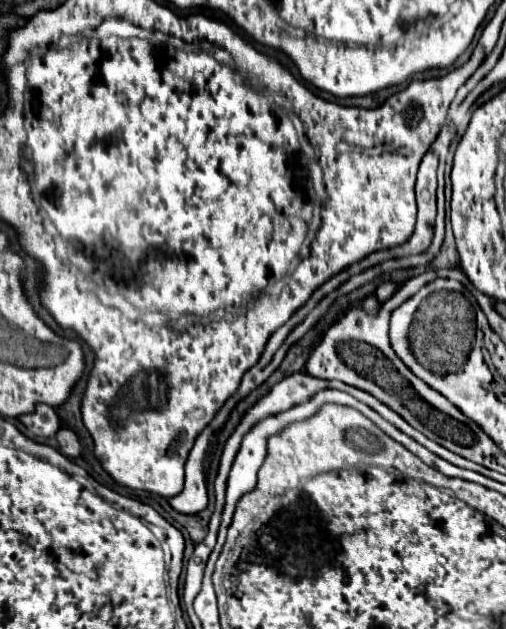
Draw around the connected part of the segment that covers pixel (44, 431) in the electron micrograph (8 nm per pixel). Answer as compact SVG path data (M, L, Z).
M37 405L37 413L19 417L19 421L35 435L35 437L53 437L57 433L57 413L49 405Z

